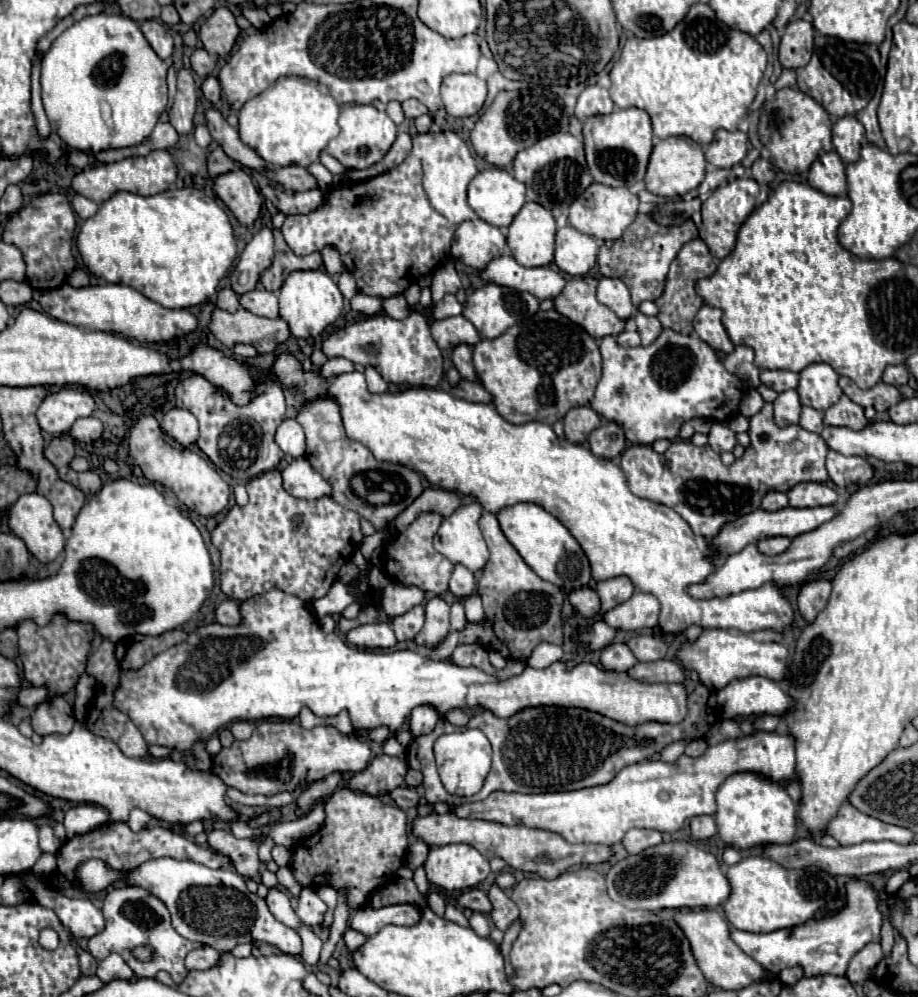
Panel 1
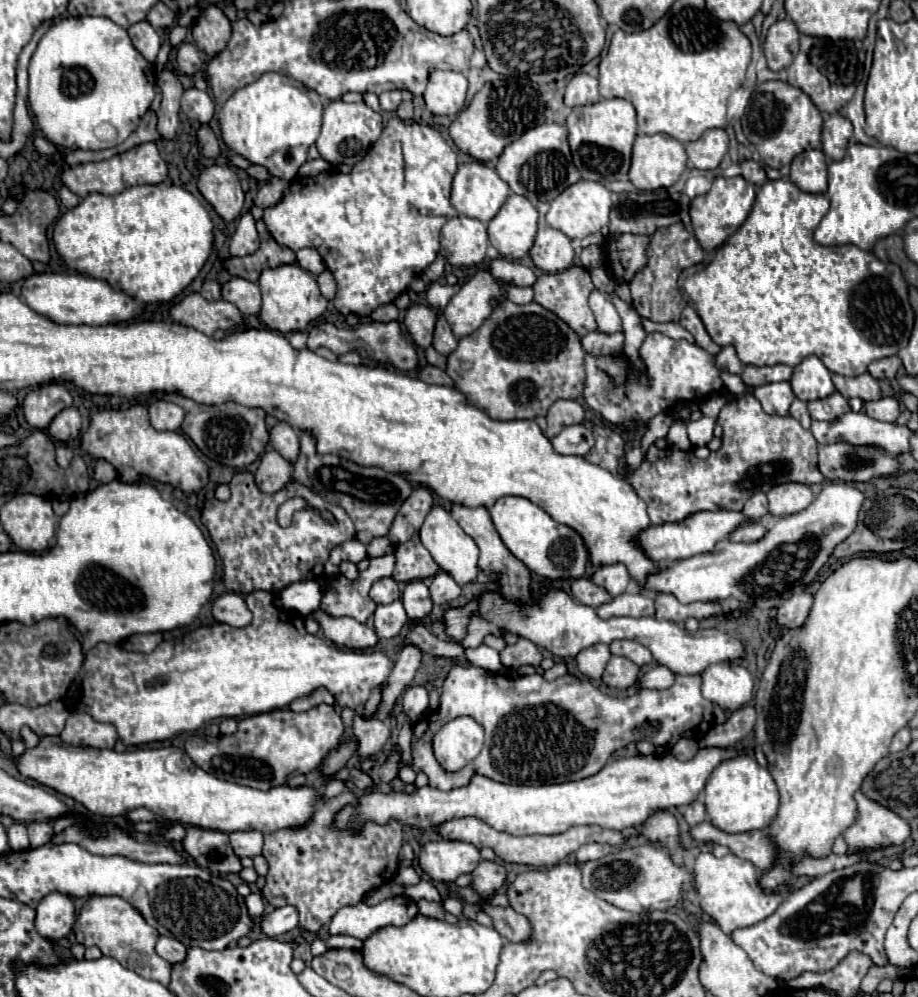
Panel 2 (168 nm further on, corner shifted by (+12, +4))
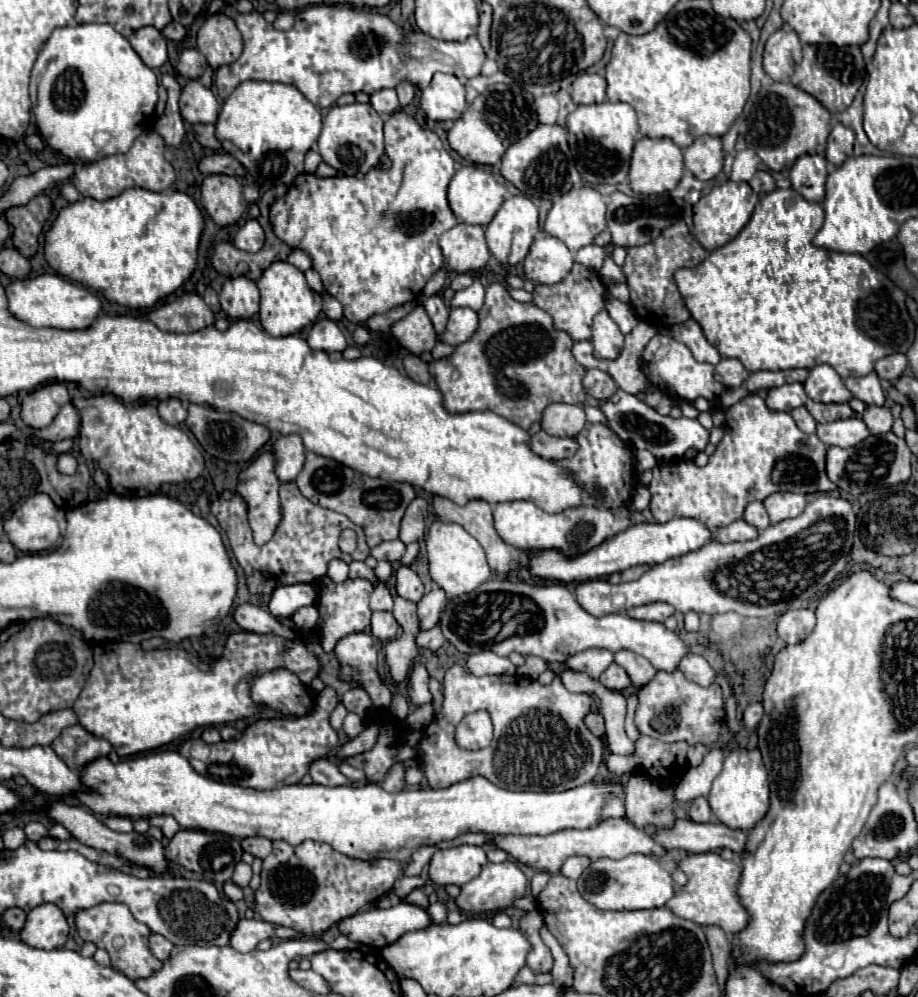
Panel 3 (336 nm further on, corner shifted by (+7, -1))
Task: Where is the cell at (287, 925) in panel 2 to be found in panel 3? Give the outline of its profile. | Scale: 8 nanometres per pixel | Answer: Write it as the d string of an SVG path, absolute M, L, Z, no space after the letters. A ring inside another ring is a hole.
M240 919L234 933L230 935L230 947L240 953L248 953L254 951L262 939L272 937L272 933L274 933L274 925L262 919L250 919L250 921Z

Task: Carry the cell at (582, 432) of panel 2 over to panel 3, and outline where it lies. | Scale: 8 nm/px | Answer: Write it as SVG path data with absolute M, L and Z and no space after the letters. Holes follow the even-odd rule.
M538 431L530 435L530 449L534 449L534 453L538 453L542 459L566 459L576 453L578 445L574 439L558 439L544 431Z

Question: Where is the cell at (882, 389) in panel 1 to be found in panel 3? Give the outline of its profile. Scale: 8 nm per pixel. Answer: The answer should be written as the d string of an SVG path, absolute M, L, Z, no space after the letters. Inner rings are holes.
M876 373L866 377L848 377L844 379L844 385L856 399L864 401L866 405L884 405L884 391L882 385L878 385Z

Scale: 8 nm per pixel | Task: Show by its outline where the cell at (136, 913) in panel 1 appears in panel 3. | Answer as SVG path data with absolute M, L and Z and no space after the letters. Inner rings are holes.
M100 903L96 907L78 911L76 913L76 929L84 941L92 941L96 947L106 949L112 959L112 969L126 973L126 977L130 977L130 979L150 977L154 971L158 971L162 967L162 961L158 961L146 945L150 929L146 925L138 923L132 917L130 909L122 903Z

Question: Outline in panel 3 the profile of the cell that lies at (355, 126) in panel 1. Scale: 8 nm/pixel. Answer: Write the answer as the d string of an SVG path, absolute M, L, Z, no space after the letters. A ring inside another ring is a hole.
M352 103L344 107L334 105L324 117L322 133L318 137L318 153L322 155L324 163L344 175L368 173L384 153L382 117L372 109L370 103Z

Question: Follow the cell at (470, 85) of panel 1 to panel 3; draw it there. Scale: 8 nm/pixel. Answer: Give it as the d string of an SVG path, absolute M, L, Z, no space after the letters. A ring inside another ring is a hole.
M436 73L432 83L422 91L420 107L432 121L456 121L464 109L464 85L458 77Z

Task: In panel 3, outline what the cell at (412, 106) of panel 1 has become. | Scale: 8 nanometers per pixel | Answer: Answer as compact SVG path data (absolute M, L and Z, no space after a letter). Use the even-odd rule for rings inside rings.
M380 89L378 93L372 93L370 95L370 103L380 115L390 115L390 113L400 109L398 95L396 95L394 89Z

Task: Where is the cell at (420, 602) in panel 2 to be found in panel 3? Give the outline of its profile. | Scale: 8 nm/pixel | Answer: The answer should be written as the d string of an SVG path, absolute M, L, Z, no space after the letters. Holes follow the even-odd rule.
M400 565L394 571L394 579L396 579L396 593L400 597L406 597L414 603L418 603L424 595L424 585L420 581L420 577L416 575L416 571L412 571L408 565Z

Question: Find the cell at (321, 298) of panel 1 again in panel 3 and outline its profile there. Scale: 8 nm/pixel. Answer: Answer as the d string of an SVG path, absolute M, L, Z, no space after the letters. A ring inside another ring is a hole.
M274 261L268 269L264 269L262 277L256 281L260 289L260 323L264 331L272 337L292 335L308 325L312 325L322 311L322 297L312 291L304 279L304 273L294 269L294 265L286 261Z

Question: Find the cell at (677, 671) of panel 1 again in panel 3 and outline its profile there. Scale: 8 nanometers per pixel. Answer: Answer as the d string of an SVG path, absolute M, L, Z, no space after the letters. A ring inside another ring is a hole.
M612 663L612 665L600 675L598 681L600 681L606 689L610 689L610 691L626 691L626 689L632 687L626 671L624 671L618 663Z

